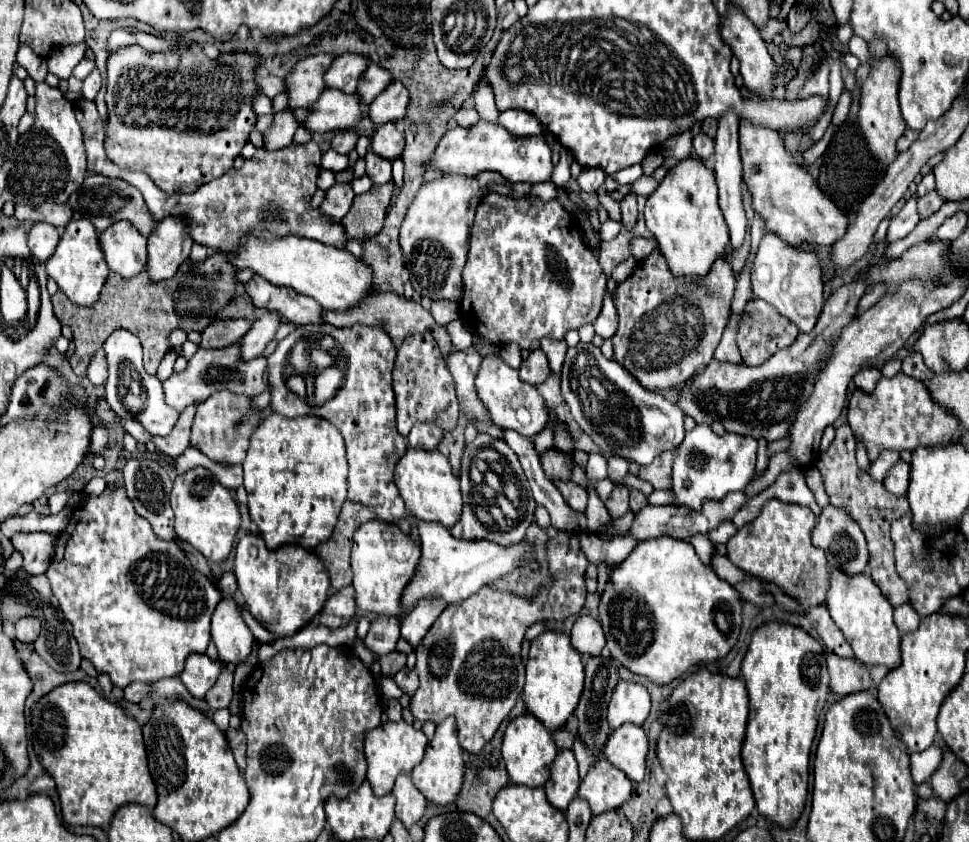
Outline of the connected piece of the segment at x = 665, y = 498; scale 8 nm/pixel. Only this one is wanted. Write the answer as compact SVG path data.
M654 490L650 496L648 496L648 502L652 505L667 505L672 498L672 492L667 490Z

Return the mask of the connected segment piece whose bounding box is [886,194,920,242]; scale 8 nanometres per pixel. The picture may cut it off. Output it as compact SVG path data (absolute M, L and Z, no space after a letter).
M914 194L914 196L900 208L900 212L892 218L892 222L890 222L890 226L888 226L888 236L886 236L888 242L896 242L896 240L908 236L908 234L914 230L914 226L920 222L916 202L918 202L918 196Z

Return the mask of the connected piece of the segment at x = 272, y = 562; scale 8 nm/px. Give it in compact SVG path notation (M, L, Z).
M246 534L236 546L236 568L238 590L242 592L250 614L276 638L294 636L302 630L328 600L330 578L320 558L300 546L282 546L278 550L266 548L262 536Z

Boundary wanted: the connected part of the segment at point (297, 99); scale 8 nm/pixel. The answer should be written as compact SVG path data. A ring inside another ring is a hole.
M316 54L296 62L292 72L284 78L290 108L308 108L316 102L324 90L324 72L332 62L330 54Z

